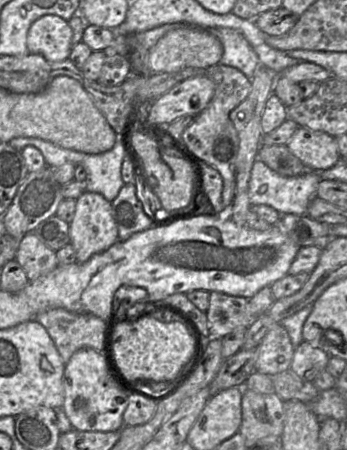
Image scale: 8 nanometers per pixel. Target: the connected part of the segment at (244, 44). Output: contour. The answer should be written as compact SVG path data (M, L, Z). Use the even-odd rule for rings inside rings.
M226 27L206 30L214 34L223 46L223 54L218 64L234 67L252 80L258 66L262 65L258 55L243 34Z

